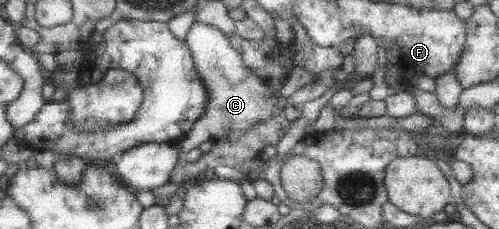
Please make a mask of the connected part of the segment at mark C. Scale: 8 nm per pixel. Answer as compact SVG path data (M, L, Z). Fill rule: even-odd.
M194 21L183 38L190 52L196 76L206 91L206 107L204 115L192 123L190 131L181 138L178 158L202 142L213 142L226 134L240 134L274 116L281 116L284 110L284 99L278 99L277 93L267 88L258 75L254 75L248 67L244 67L240 53L232 48L230 41L220 30L208 24Z

